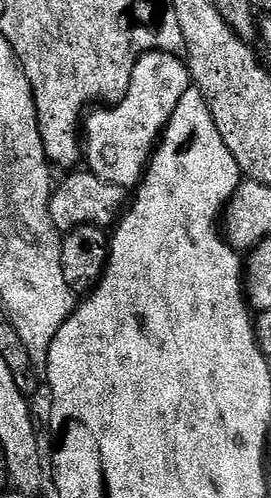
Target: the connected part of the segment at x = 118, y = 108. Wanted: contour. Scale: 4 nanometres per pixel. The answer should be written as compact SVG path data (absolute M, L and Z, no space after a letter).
M158 50L141 55L120 102L112 108L94 109L84 119L83 154L87 162L89 158L88 173L116 186L136 187L145 177L145 168L161 135L165 133L169 117L175 112L183 92L190 88L188 65L178 55Z

